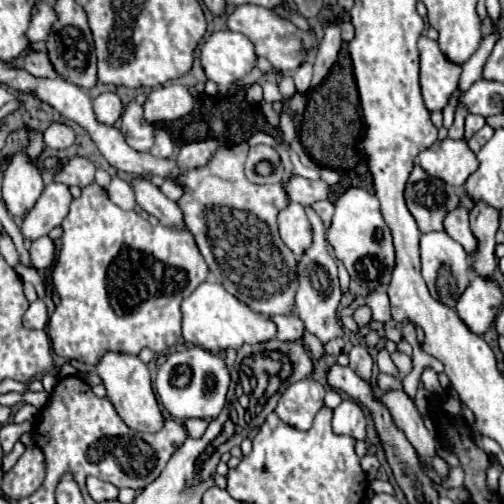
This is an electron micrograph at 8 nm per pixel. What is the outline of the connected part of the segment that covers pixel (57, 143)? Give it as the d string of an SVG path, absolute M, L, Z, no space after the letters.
M54 123L44 131L44 141L50 149L68 149L74 143L74 131L68 125Z

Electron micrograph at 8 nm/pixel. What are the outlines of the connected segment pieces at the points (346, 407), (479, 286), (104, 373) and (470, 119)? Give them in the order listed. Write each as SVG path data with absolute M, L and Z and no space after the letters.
M344 399L334 409L332 429L336 435L348 435L352 439L364 439L366 437L366 419L364 419L362 407L352 399Z
M472 277L468 289L460 295L460 301L456 303L456 311L472 333L484 335L492 325L500 303L502 291L494 279Z
M108 351L102 355L102 359L96 365L96 375L102 379L102 385L108 391L108 399L112 401L116 413L120 419L134 431L148 431L154 433L162 427L164 417L160 413L160 407L156 403L156 395L152 391L152 381L150 381L150 371L146 363L140 361L138 355L130 353L116 353Z
M468 115L466 117L466 141L478 131L478 129L482 129L486 125L486 119L484 117L480 117L480 115Z

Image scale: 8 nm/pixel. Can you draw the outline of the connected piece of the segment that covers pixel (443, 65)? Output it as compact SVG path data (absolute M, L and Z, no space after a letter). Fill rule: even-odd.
M422 35L418 39L420 49L420 87L424 105L430 111L442 111L450 93L458 87L462 67L452 63L442 51L438 41Z

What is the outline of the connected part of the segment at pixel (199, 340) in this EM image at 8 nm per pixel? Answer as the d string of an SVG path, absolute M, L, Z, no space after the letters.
M214 281L200 283L194 293L182 301L182 337L190 345L220 353L228 347L240 349L244 343L262 343L274 339L274 335L276 325L268 317L254 313Z

